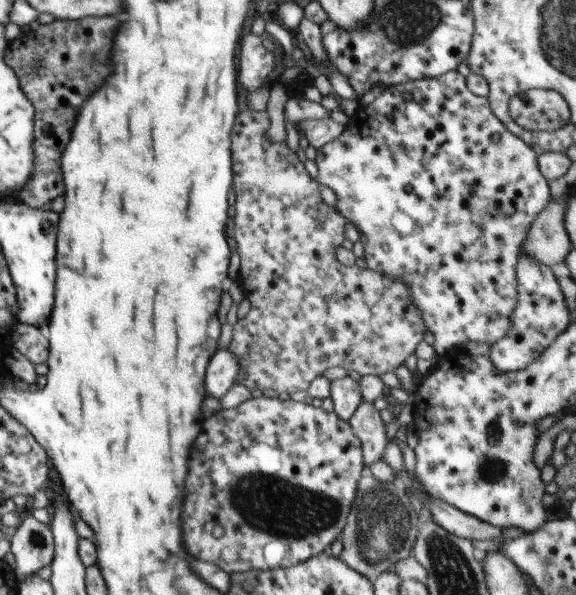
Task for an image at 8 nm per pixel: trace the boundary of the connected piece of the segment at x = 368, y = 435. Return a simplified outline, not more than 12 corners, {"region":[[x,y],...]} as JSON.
{"region":[[362,402],[348,422],[366,469],[384,459],[389,439],[380,410]]}

